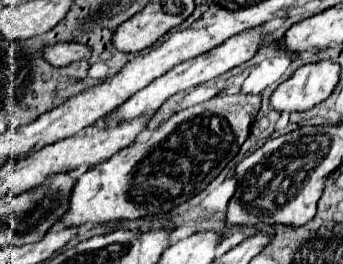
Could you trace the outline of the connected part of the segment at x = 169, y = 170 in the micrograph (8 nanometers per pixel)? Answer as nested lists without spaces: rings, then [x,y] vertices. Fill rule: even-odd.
[[[219,94],[207,102],[195,104],[171,116],[163,122],[145,142],[133,142],[113,154],[109,160],[89,168],[85,174],[79,176],[73,194],[71,194],[71,208],[59,220],[63,226],[83,226],[83,224],[103,224],[115,220],[133,220],[143,216],[153,216],[161,212],[169,212],[179,204],[187,202],[195,194],[207,188],[207,184],[219,176],[219,172],[231,162],[231,158],[239,152],[243,142],[249,136],[251,124],[261,108],[261,94]]]

